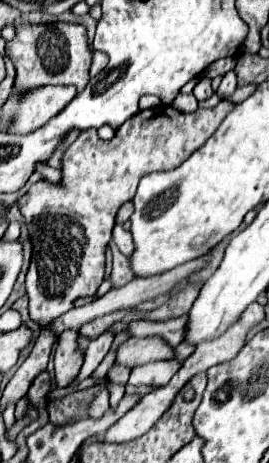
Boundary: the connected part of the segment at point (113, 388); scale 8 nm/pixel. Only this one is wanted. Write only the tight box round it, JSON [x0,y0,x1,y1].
[107,382,125,408]

